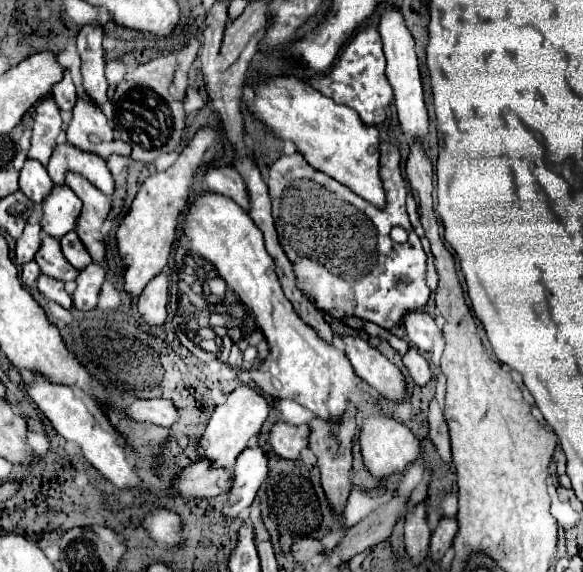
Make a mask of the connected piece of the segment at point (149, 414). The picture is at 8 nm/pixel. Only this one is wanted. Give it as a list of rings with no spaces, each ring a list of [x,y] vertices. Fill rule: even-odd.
[[[135,400],[125,408],[125,416],[133,422],[149,422],[157,426],[171,426],[177,420],[173,402],[169,400]]]

